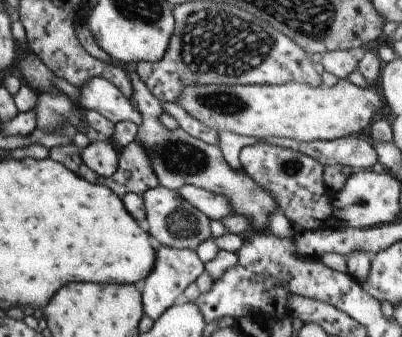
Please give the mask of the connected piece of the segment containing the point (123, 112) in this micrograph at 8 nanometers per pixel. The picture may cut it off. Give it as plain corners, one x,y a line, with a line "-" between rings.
99,77
91,78
89,82
85,82
77,89
79,90
77,101
74,102
70,96
67,98
81,111
86,109
97,111
114,124
129,120
141,126
141,113
137,112
135,106
131,104
133,99
128,99
117,86
108,80

